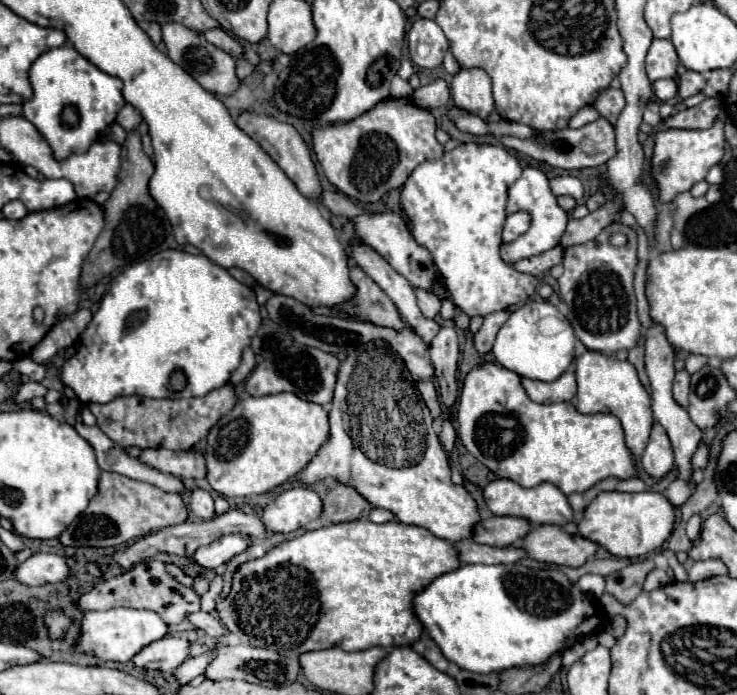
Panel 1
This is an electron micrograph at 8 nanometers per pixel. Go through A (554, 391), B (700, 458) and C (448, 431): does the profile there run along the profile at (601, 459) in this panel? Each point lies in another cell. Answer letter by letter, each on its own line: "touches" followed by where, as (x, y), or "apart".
A: touches (536, 401)
B: apart
C: touches (456, 429)

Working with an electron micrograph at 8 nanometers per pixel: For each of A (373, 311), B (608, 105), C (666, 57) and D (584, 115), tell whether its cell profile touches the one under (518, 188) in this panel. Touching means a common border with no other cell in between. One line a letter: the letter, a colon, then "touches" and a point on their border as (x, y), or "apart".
A: apart
B: apart
C: apart
D: apart

